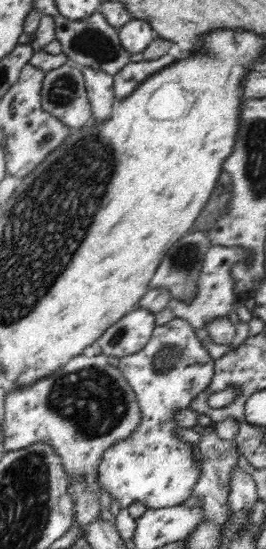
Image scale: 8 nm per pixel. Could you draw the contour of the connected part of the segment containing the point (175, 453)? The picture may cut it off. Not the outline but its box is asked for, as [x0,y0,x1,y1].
[97,317,214,509]

